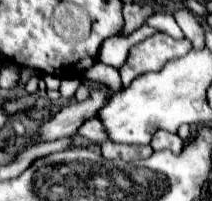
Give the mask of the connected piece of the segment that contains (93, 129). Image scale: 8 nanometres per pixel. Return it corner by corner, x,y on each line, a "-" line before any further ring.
88,118
84,120
84,124
76,130
76,136
88,142
102,142
106,138
102,138
102,124
98,122
98,118

